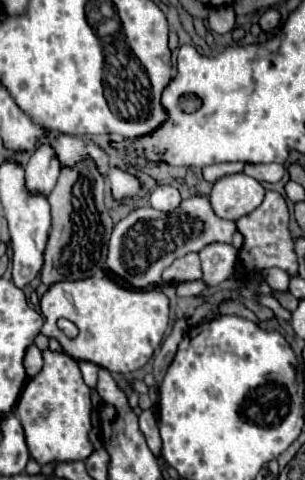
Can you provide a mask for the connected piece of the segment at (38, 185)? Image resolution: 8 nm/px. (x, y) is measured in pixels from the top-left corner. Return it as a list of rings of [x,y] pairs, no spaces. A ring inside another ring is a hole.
[[[44,144],[40,146],[26,166],[26,192],[32,196],[50,196],[60,174],[56,152]]]

